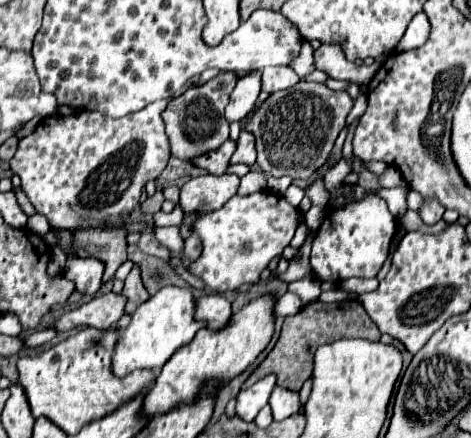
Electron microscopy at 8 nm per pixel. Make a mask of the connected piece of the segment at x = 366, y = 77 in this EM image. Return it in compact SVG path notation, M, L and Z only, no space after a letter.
M320 45L314 51L314 67L318 71L324 71L332 79L362 85L370 83L381 64L375 61L371 65L357 66L344 57L344 53L338 45Z

